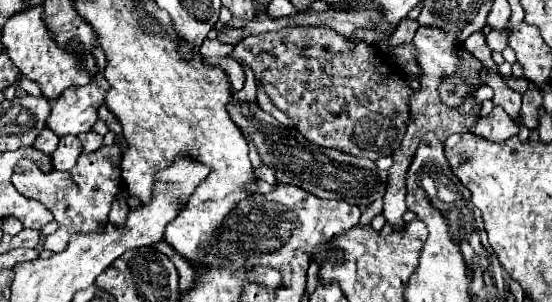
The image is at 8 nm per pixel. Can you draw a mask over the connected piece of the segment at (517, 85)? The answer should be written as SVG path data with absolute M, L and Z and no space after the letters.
M503 76L502 79L506 84L508 84L508 87L512 88L512 90L524 94L524 92L528 89L528 86L532 83L529 80L526 80L525 78L516 78L513 76Z

